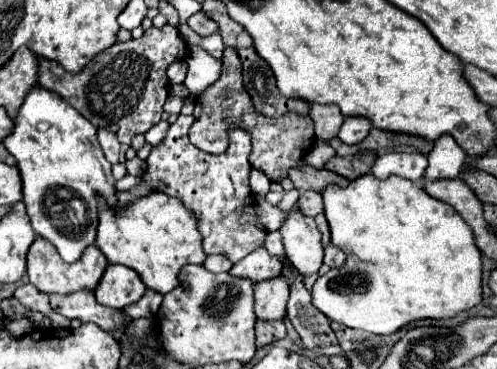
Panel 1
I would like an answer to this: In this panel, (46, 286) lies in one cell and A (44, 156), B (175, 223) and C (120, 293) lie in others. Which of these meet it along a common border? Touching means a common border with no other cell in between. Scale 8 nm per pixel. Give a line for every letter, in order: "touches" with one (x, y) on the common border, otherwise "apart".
A: touches (59, 253)
B: touches (102, 253)
C: touches (102, 278)

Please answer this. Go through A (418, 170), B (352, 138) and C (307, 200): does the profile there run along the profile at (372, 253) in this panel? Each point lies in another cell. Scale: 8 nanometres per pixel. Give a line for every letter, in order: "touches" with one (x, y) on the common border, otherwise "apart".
A: touches (393, 175)
B: apart
C: touches (323, 203)

